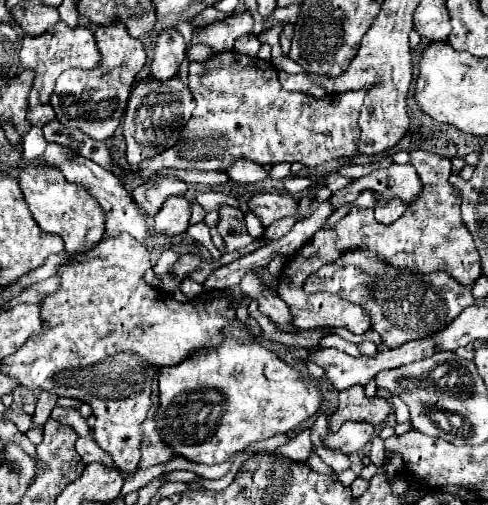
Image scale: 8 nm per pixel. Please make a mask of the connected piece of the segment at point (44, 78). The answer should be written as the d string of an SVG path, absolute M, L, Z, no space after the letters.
M64 21L52 25L48 31L44 31L38 37L24 35L22 49L20 49L20 69L32 69L36 73L34 77L34 89L38 91L40 103L48 103L50 95L54 91L56 79L62 71L70 67L80 67L80 69L92 69L100 63L100 53L96 47L94 33L86 25L66 25Z

